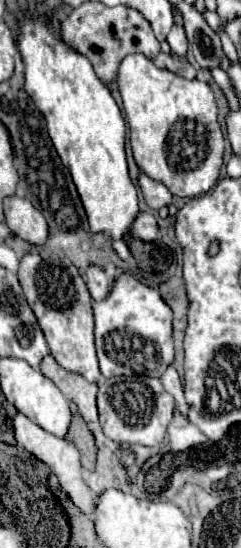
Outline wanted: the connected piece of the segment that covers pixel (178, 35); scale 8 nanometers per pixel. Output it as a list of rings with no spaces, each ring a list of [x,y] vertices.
[[[173,26],[171,28],[171,32],[167,34],[167,42],[169,42],[169,46],[171,46],[171,54],[175,54],[175,56],[185,56],[185,52],[187,52],[187,36],[185,36],[185,30],[183,30],[183,26]]]

